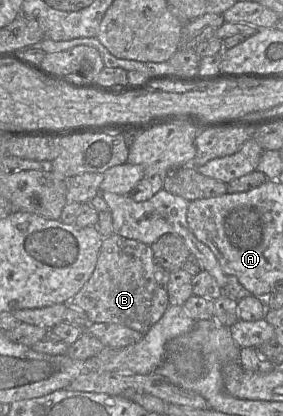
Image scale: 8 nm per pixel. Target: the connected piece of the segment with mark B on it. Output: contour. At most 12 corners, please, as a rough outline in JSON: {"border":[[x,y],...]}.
{"border":[[103,238],[69,304],[146,334],[170,306],[150,245]]}

